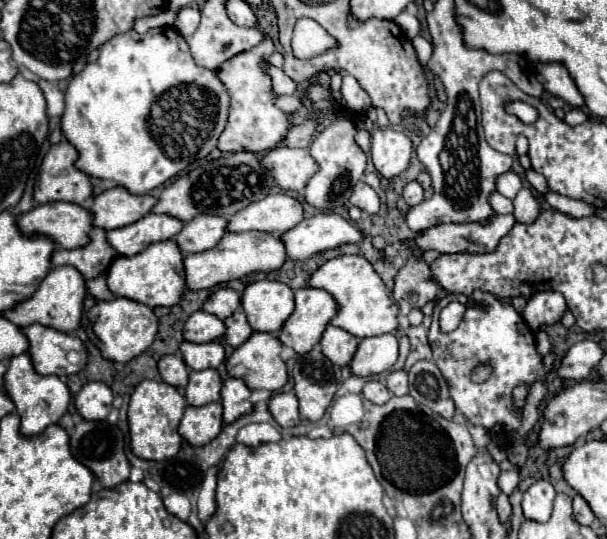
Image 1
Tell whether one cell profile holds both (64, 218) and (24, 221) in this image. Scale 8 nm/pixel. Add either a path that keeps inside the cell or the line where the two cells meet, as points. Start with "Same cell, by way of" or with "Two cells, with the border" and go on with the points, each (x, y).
Same cell, by way of (56, 226), (33, 218)

